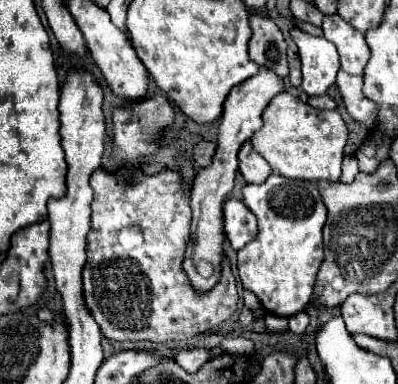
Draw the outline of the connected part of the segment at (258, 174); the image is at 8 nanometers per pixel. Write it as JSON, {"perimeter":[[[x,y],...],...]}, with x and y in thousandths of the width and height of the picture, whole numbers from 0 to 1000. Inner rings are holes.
{"perimeter":[[[628,370],[608,375],[598,417],[603,417],[603,448],[623,479],[658,479],[683,453],[678,427],[643,391],[633,391]]]}

